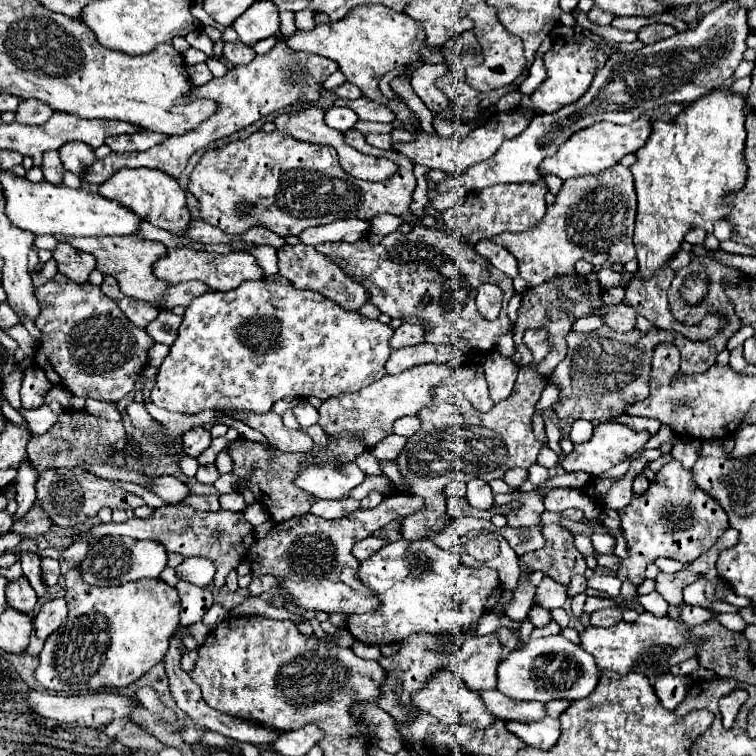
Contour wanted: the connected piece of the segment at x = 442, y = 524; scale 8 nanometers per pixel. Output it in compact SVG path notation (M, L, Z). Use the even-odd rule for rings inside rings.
M520 368L510 398L496 404L486 414L480 414L476 408L472 408L468 404L468 400L464 398L462 390L458 390L458 386L440 384L434 388L434 396L432 396L434 402L416 414L422 422L420 430L408 438L404 450L396 458L398 470L400 470L400 474L404 478L404 486L406 486L404 492L408 496L422 496L424 498L424 506L420 510L416 510L414 514L400 520L400 532L402 532L404 540L410 540L410 542L412 540L424 540L424 538L428 538L430 532L440 532L448 526L450 516L446 514L446 500L444 500L442 490L452 480L468 482L468 480L480 478L480 480L490 482L494 478L504 478L504 472L510 468L530 468L536 462L536 456L542 448L542 442L532 432L532 414L534 414L536 402L540 400L540 392L544 386L546 386L546 378L540 376L534 368Z

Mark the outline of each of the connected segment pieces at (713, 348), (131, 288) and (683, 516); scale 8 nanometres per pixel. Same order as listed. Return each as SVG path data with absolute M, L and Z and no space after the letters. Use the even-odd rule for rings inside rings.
M734 312L734 324L728 324L728 328L724 332L720 332L720 336L716 336L716 340L708 340L708 344L692 344L692 342L672 342L678 346L680 350L680 372L682 374L700 374L704 370L708 370L714 362L716 356L726 350L728 340L742 328L740 318Z
M70 236L70 238L64 238L64 242L72 244L72 248L80 252L92 254L96 258L96 270L100 270L104 276L106 274L114 276L120 284L120 292L130 298L156 304L156 300L160 300L160 296L164 296L168 288L166 284L162 284L162 280L156 280L152 272L152 264L160 256L166 256L166 246L162 242L152 242L138 236L90 236L90 238Z
M678 460L664 464L656 478L650 480L648 490L640 496L634 494L632 502L618 510L618 514L622 518L622 536L626 540L628 558L620 560L616 576L620 580L630 580L632 584L640 584L644 580L644 572L650 562L656 558L668 558L668 542L682 542L682 562L688 564L702 556L716 542L716 538L728 530L726 512L712 496L704 494L694 484L692 470L686 470ZM668 512L680 512L680 520L674 520L678 524L668 524L672 522L668 520Z

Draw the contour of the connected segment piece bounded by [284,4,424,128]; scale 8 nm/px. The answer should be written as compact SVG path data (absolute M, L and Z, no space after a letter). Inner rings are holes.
M362 4L358 8L352 8L352 12L348 12L348 16L344 16L338 22L318 24L308 32L296 30L284 40L286 40L286 46L292 50L304 50L304 52L320 54L324 58L332 58L344 72L346 80L356 84L364 92L364 96L372 100L380 100L396 112L396 118L398 118L394 122L396 128L402 124L412 124L414 112L408 110L402 98L386 100L378 88L380 78L376 76L376 74L386 74L398 66L406 66L410 62L416 62L416 64L422 62L418 50L424 46L424 30L410 16L398 14L382 4Z

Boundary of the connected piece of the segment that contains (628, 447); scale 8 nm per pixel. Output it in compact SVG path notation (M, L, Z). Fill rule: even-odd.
M600 424L594 428L594 434L588 442L582 442L582 444L574 444L574 450L560 460L560 466L566 470L566 472L588 472L590 476L596 476L596 474L602 474L606 472L608 468L616 466L618 462L626 460L628 454L640 450L646 442L648 442L648 432L634 432L630 430L628 426L622 426L622 424Z

